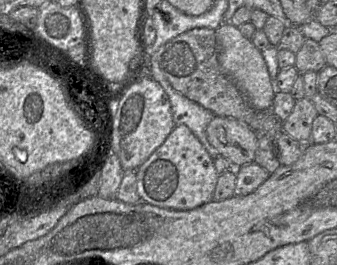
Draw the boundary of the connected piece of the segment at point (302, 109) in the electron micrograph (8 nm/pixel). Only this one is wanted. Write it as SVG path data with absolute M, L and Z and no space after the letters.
M306 97L296 100L291 114L283 121L282 129L292 138L311 143L313 120L318 115L310 99Z

